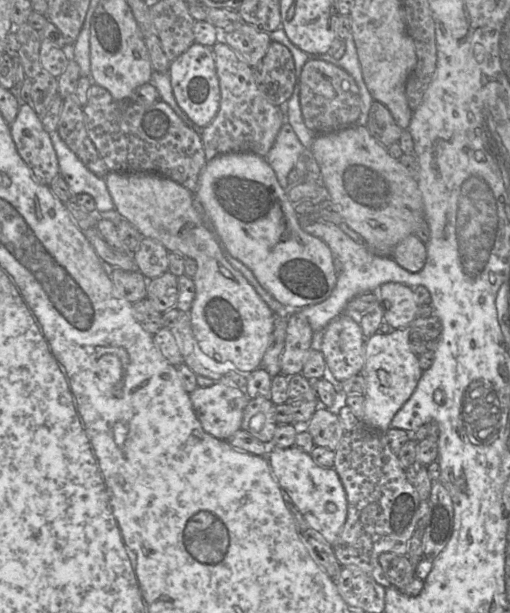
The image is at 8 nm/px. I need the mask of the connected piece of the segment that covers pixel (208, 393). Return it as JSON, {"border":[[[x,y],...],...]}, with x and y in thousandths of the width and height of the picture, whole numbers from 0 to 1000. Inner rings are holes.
{"border":[[[422,625],[412,631],[386,631],[373,641],[375,657],[398,701],[429,718],[447,718],[473,701],[478,669],[490,651],[478,635],[459,626]]]}

